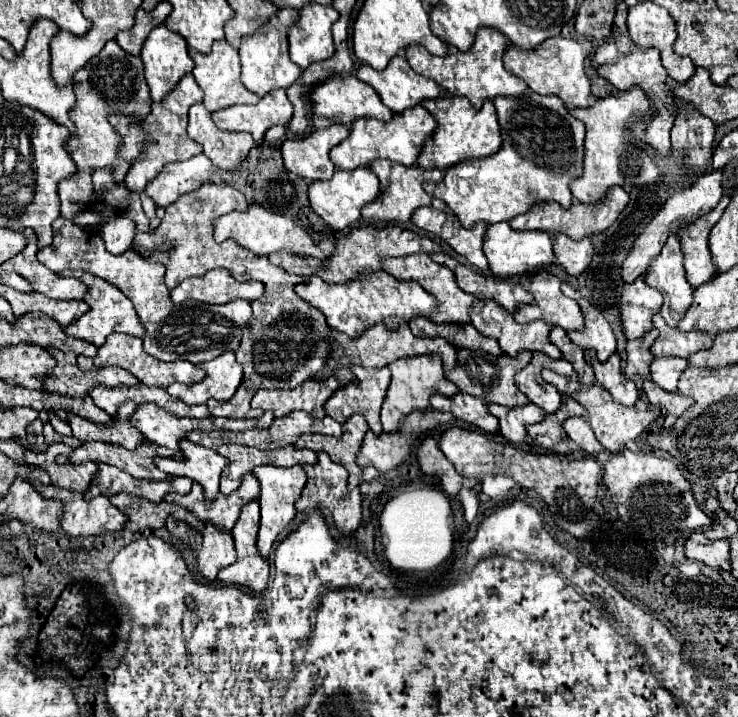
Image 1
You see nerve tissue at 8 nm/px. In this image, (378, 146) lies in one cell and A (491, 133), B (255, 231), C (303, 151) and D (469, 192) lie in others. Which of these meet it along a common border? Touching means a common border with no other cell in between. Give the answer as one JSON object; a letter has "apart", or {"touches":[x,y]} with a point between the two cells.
{"A":{"touches":[433,130]},"B":"apart","C":{"touches":[336,145]},"D":"apart"}

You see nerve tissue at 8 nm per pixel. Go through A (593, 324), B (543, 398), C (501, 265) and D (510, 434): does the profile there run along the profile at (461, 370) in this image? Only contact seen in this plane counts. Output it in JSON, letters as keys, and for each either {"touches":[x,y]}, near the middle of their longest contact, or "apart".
{"A":"apart","B":{"touches":[517,384]},"C":"apart","D":{"touches":[508,407]}}

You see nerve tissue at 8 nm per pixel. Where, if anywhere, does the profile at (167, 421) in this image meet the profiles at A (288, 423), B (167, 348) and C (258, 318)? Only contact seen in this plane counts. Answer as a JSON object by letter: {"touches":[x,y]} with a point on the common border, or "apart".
{"A":{"touches":[221,430]},"B":"apart","C":{"touches":[221,417]}}

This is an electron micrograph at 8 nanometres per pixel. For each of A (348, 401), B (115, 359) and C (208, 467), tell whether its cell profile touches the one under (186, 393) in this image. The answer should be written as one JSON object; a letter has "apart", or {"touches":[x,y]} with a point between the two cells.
{"A":"apart","B":{"touches":[190,383]},"C":"apart"}

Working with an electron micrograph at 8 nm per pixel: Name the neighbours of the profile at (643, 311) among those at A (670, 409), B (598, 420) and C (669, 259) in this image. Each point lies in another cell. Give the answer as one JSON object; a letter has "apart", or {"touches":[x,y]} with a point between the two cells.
{"A":"apart","B":"apart","C":{"touches":[656,290]}}

